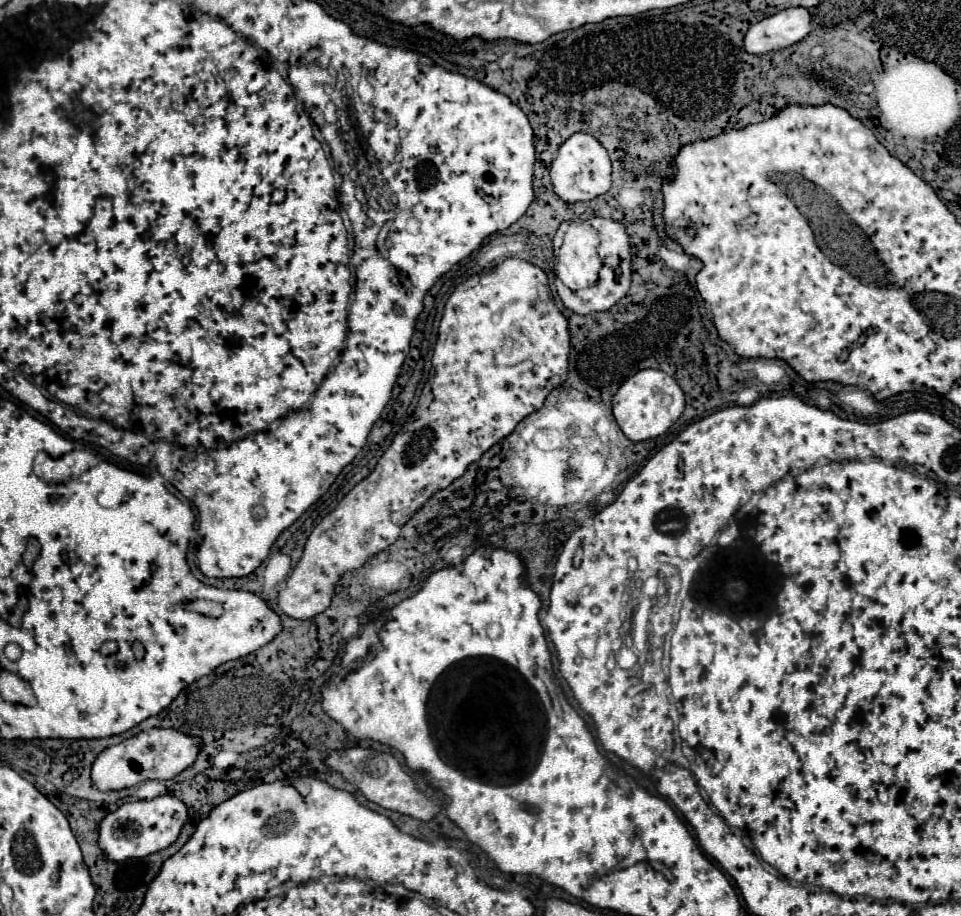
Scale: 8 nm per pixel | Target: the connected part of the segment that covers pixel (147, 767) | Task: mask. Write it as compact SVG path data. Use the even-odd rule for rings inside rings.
M151 728L143 730L115 746L105 748L93 762L91 780L101 792L113 792L131 788L145 780L169 780L193 766L201 752L201 738L189 736L175 728Z

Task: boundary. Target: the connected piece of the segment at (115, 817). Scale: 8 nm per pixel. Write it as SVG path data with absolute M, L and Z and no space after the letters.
M169 794L153 800L127 802L119 806L115 812L107 814L107 818L101 822L99 846L105 852L107 860L113 860L113 862L121 862L129 858L145 858L153 852L169 848L177 840L187 820L189 820L187 804Z

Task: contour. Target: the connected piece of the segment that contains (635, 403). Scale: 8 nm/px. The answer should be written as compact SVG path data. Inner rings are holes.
M641 370L623 382L619 392L613 396L613 416L623 434L633 440L649 440L665 434L683 414L685 394L675 378L661 370Z

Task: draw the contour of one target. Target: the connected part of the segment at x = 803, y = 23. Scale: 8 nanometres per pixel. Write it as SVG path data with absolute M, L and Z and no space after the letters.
M787 8L753 24L745 38L743 46L747 54L767 54L803 40L811 30L811 14L805 8Z

